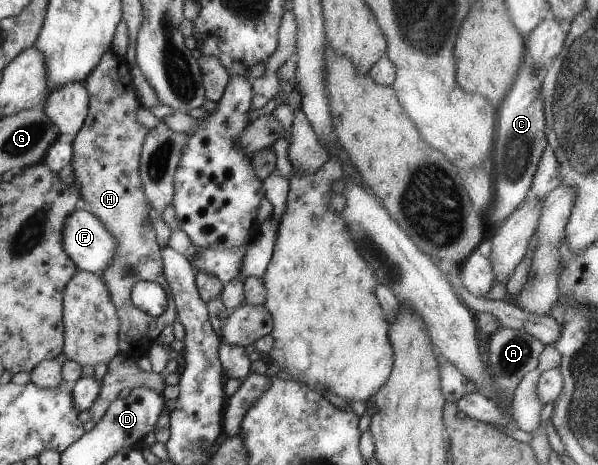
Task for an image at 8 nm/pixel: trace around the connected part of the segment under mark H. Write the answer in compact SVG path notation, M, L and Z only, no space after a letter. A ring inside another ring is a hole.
M111 49L105 50L97 66L85 76L83 82L88 92L88 109L71 143L73 158L72 185L79 192L84 206L113 236L115 250L113 259L99 272L105 282L109 298L119 318L117 330L118 352L138 359L146 355L152 342L167 324L177 318L174 298L163 274L160 248L155 230L147 212L147 200L139 176L139 157L147 128L139 126L135 112L140 107L132 87L129 58L119 57ZM149 280L159 284L166 296L166 307L159 315L148 315L133 306L130 290L139 281Z

